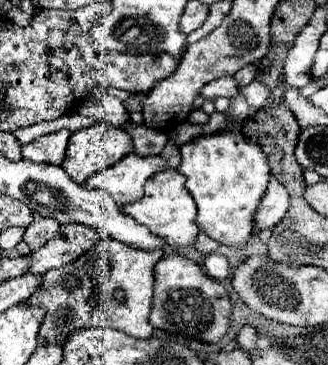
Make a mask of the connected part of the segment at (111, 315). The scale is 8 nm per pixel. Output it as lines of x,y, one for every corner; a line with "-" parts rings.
101,237
97,245
93,245
75,261
59,269
47,271
43,275
45,277
43,289
39,289
39,293
35,293
35,297
27,301
29,305
39,305
47,309
39,337
43,341
65,341
67,339
65,333
71,333
77,327
105,327
105,325
125,331
131,337
139,337
139,339
151,337
153,327
149,325
149,313
153,305
153,283
155,283
153,267
161,257
163,257
163,249
137,249
121,241
115,241
113,237

